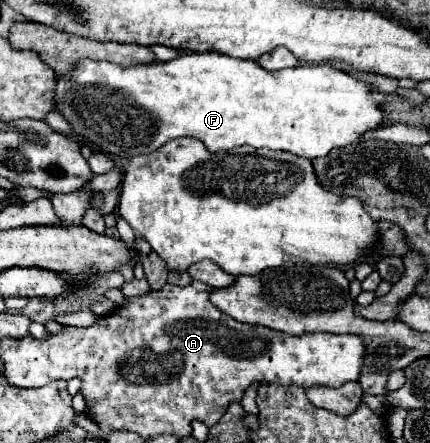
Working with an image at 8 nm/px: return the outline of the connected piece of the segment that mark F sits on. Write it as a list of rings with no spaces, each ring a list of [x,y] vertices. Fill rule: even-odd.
[[[186,52],[170,62],[132,68],[84,58],[72,72],[58,78],[56,110],[70,122],[76,134],[98,144],[102,152],[120,156],[122,160],[130,160],[136,154],[150,154],[180,136],[202,140],[210,152],[252,146],[286,150],[314,160],[326,156],[332,148],[358,144],[366,132],[382,126],[382,104],[372,94],[374,90],[368,82],[330,64],[268,72],[256,60],[240,60],[218,52]]]

